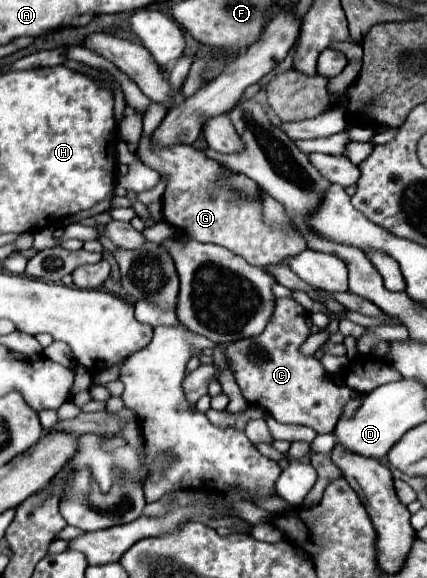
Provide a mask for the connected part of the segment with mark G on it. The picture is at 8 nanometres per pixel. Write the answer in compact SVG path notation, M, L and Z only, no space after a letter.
M142 138L140 140L140 160L166 178L166 190L162 196L164 220L180 232L186 230L186 234L192 240L224 246L224 248L232 250L234 254L242 256L244 260L248 260L252 266L278 264L282 258L296 256L306 248L306 240L296 230L272 228L262 220L262 190L256 182L252 182L248 176L244 176L240 172L226 176L226 166L214 158L208 158L202 150L196 150L194 146L184 146L184 144L170 146L170 148L152 148L150 140Z

